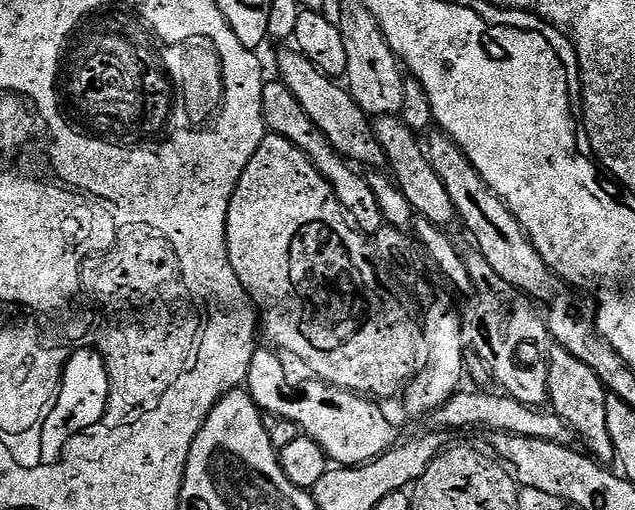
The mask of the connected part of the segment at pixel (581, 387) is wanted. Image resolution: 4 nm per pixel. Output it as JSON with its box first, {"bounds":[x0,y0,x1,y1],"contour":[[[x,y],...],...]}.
{"bounds":[547,345,614,461],"contour":[[[556,345],[550,346],[549,364],[547,365],[547,385],[551,409],[565,422],[566,428],[573,431],[585,442],[584,450],[598,461],[614,458],[611,445],[611,433],[607,433],[607,405],[605,387],[595,377],[595,372],[587,369],[579,357],[571,357],[567,349]]]}

